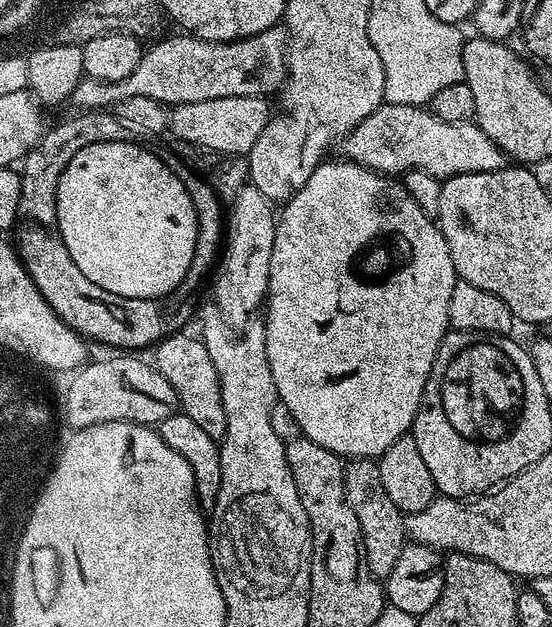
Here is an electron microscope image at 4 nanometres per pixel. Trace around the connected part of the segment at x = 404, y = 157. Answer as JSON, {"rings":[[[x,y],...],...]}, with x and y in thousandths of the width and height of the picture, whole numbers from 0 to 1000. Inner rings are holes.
{"rings":[[[696,163],[656,196],[625,217],[623,252],[707,282],[732,281],[737,273],[766,270],[790,285],[808,287],[846,276],[889,276],[917,265],[918,250],[864,203],[862,195],[819,196],[803,193],[783,175],[745,167],[716,167]]]}

